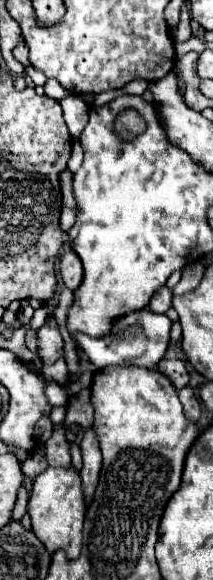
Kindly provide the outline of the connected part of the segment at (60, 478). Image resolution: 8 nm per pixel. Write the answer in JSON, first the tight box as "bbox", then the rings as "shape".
{"bbox":[28,467,86,559],"shape":[[[48,467],[34,479],[32,497],[28,501],[32,529],[50,553],[64,549],[70,559],[78,559],[82,547],[82,521],[86,513],[86,499],[80,473],[70,467]]]}

